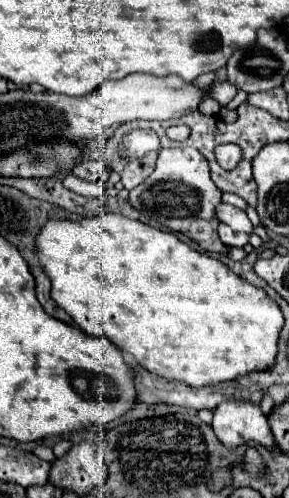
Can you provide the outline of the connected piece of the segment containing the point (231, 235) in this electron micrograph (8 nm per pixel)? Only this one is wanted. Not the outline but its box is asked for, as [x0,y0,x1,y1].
[218,223,250,247]

